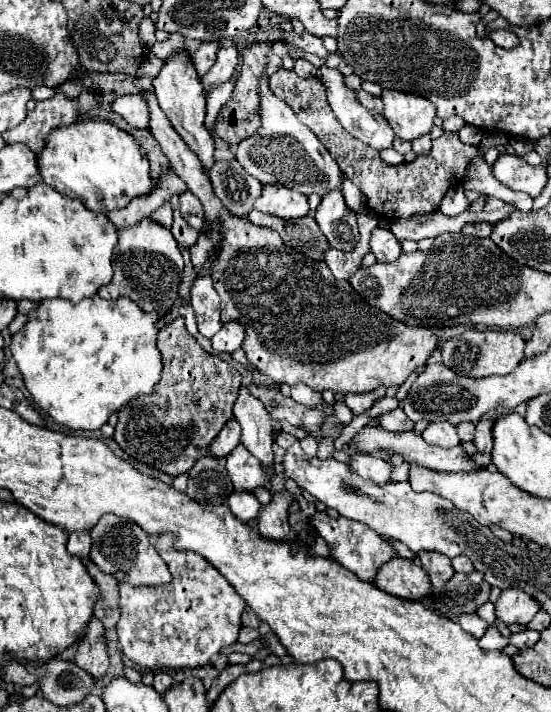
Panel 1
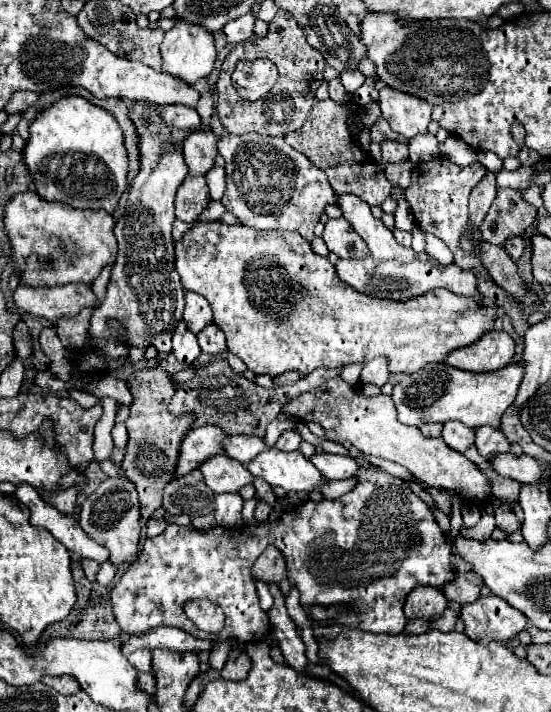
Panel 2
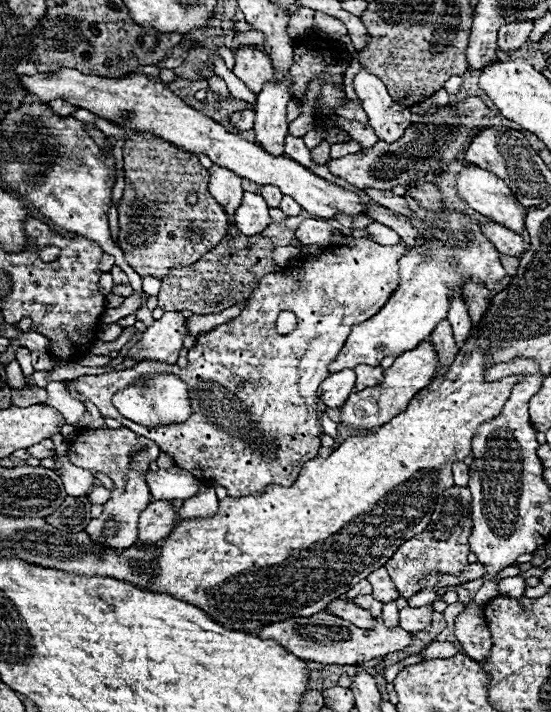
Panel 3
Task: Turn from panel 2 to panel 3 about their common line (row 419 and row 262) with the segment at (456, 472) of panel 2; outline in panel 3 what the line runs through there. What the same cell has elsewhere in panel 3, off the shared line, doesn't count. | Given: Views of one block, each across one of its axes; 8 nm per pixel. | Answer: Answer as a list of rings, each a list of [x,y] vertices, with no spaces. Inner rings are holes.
[[[356,240],[354,248],[346,246],[330,246],[316,258],[300,260],[290,268],[282,268],[270,276],[264,276],[260,286],[248,298],[246,308],[240,316],[216,326],[210,332],[198,334],[194,348],[188,352],[188,366],[180,370],[174,366],[162,364],[136,364],[128,370],[112,370],[106,374],[84,376],[74,380],[74,386],[86,400],[96,404],[102,416],[110,416],[118,420],[122,426],[138,432],[138,436],[146,436],[154,440],[162,452],[174,456],[178,468],[186,468],[194,472],[200,480],[218,482],[228,490],[228,496],[240,498],[246,494],[260,494],[268,484],[290,486],[294,484],[300,466],[314,458],[320,448],[320,438],[324,434],[320,416],[328,410],[326,404],[316,396],[318,386],[326,376],[330,376],[328,366],[338,356],[350,328],[374,316],[382,304],[390,298],[394,284],[398,284],[398,260],[406,252],[404,244],[394,246],[380,246],[374,240]],[[292,310],[298,318],[296,328],[290,334],[276,332],[276,318],[280,312]],[[158,374],[174,374],[184,380],[190,390],[190,406],[192,414],[182,424],[168,424],[168,426],[142,426],[128,418],[124,418],[114,406],[112,396],[122,388],[128,388],[136,380],[152,378]]]

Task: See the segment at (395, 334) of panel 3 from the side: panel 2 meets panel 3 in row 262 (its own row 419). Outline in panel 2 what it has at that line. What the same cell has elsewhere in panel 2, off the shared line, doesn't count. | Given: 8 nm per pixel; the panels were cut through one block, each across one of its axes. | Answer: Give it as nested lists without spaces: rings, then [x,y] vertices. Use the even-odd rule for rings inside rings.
[[[426,364],[414,374],[406,374],[392,392],[392,400],[398,410],[398,420],[408,426],[422,426],[428,422],[450,422],[460,420],[466,426],[500,426],[504,410],[514,402],[518,386],[524,378],[522,364],[508,364],[506,368],[492,374],[474,374],[458,368],[448,368],[448,364]]]

